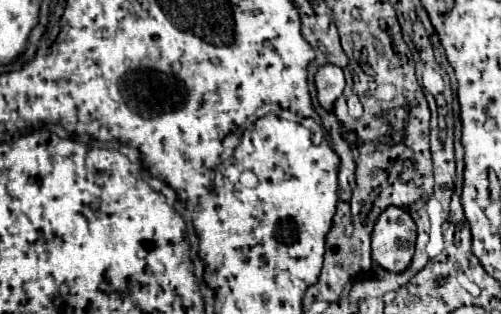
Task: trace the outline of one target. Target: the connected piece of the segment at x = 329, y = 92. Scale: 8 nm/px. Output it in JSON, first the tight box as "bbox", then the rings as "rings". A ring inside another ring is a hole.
{"bbox":[314,64,344,112],"rings":[[[322,64],[316,70],[314,76],[316,82],[316,90],[318,90],[318,102],[324,110],[332,112],[332,106],[336,102],[336,98],[342,94],[344,90],[344,74],[338,66],[334,64]]]}

